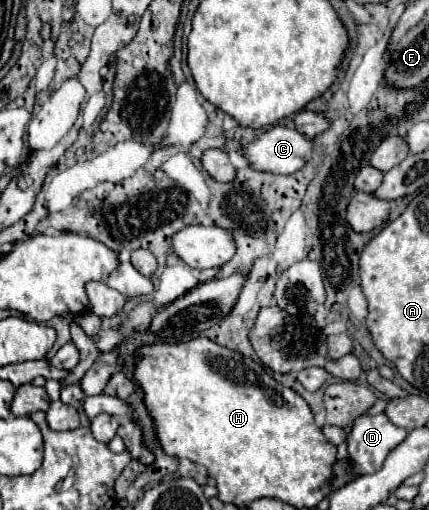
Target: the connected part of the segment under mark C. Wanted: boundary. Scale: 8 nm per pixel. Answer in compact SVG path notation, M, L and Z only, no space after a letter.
M272 126L242 146L244 156L256 170L292 174L312 158L312 142L294 128Z

